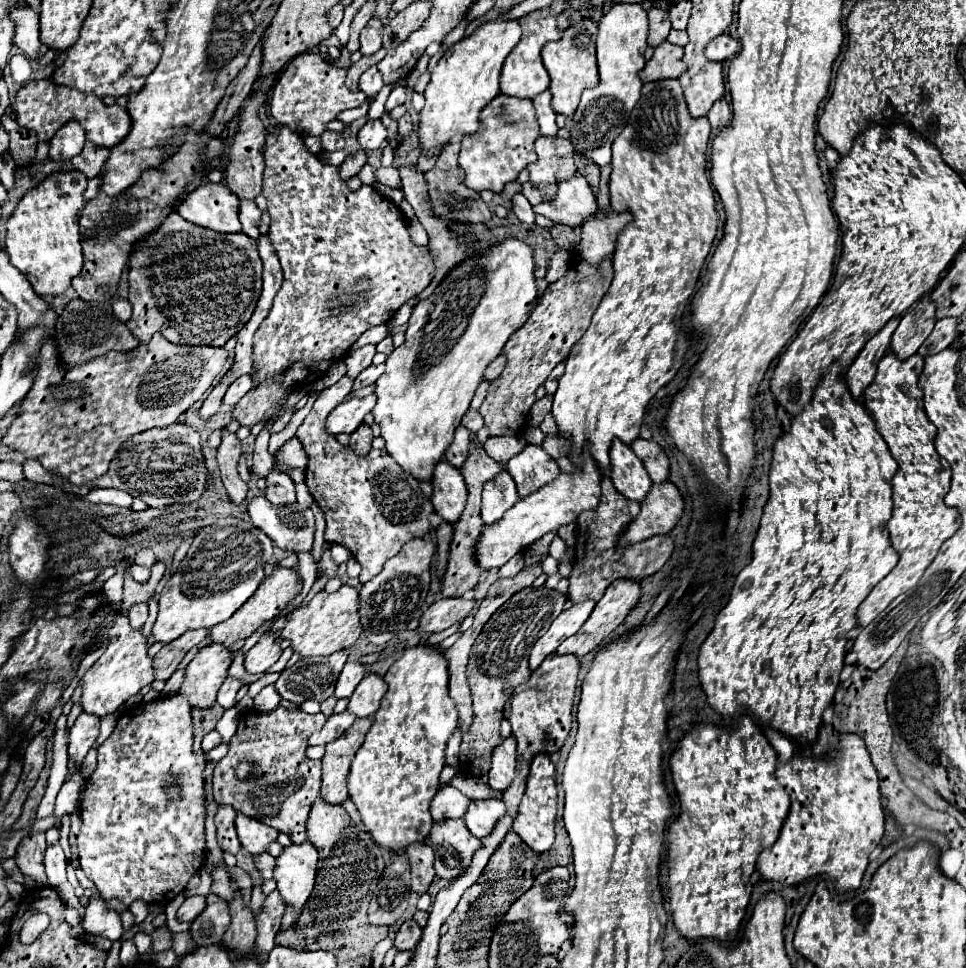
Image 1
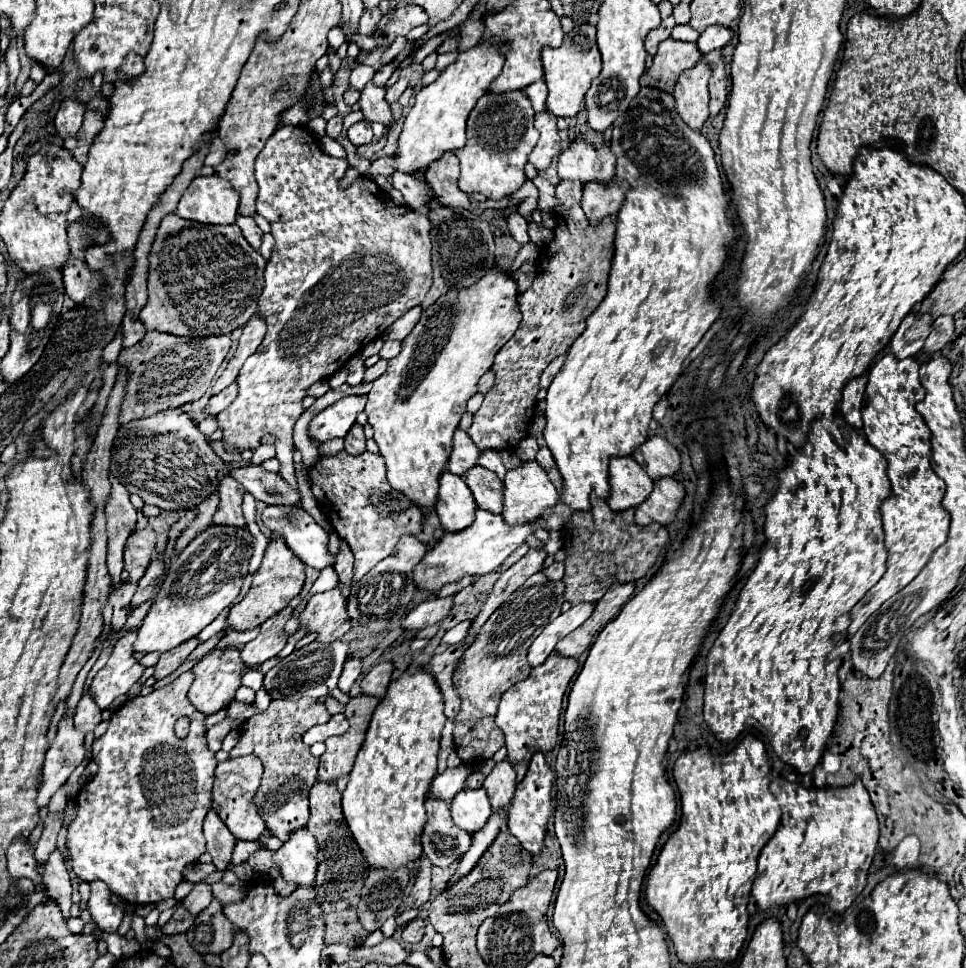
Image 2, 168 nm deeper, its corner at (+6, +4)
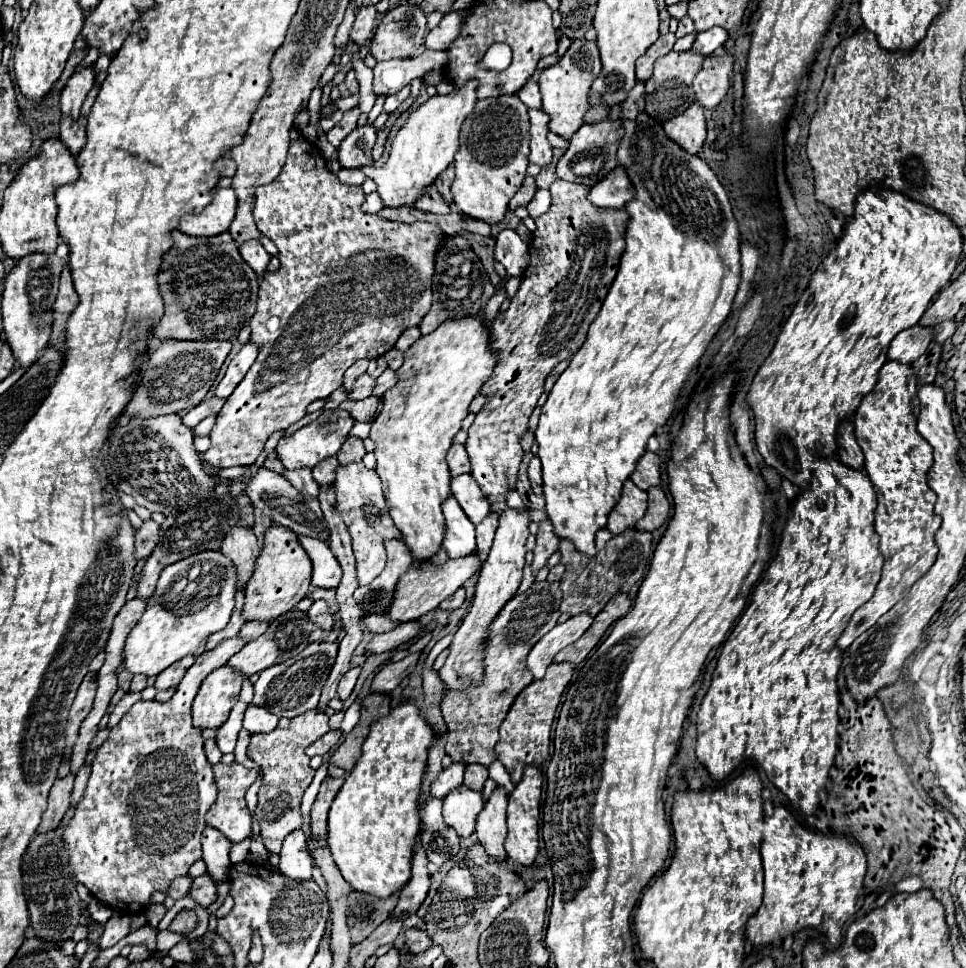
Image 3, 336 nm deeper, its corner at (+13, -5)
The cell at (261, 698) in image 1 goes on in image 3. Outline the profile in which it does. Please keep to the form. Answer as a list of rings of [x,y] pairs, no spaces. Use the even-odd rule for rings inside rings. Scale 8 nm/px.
[[[248,705],[244,713],[244,729],[250,733],[270,733],[276,729],[276,723],[278,723],[278,717],[266,711],[264,707]]]

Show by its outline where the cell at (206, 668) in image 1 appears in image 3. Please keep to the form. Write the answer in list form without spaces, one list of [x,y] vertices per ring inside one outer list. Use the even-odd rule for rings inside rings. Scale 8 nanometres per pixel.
[[[228,665],[214,669],[198,689],[192,703],[194,727],[216,729],[226,719],[238,701],[244,675]]]

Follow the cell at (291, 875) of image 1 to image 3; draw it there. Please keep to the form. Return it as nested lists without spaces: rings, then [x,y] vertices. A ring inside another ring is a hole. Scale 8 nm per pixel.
[[[302,829],[286,835],[280,851],[280,873],[290,879],[312,879],[312,857]]]

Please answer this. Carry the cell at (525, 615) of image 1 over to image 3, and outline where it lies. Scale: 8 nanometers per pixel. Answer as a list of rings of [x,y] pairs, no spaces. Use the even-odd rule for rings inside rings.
[[[534,581],[528,591],[512,597],[488,627],[488,635],[484,639],[482,683],[462,687],[464,691],[452,691],[450,687],[444,691],[440,707],[448,725],[446,753],[454,763],[462,761],[466,765],[478,763],[488,767],[496,761],[494,745],[498,741],[498,727],[504,721],[514,697],[534,681],[532,673],[526,667],[526,655],[538,643],[538,639],[556,625],[560,617],[560,601],[562,591],[558,583],[548,581]]]

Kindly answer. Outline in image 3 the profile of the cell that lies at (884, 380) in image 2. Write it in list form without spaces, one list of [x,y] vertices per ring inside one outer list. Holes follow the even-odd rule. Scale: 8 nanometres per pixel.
[[[886,361],[878,373],[874,391],[862,397],[854,413],[856,441],[864,451],[864,469],[878,493],[876,533],[880,535],[880,553],[884,557],[882,579],[868,603],[858,607],[848,621],[848,627],[838,639],[838,647],[846,649],[858,635],[870,629],[880,615],[896,605],[910,587],[930,569],[936,559],[938,545],[934,541],[940,529],[940,517],[934,513],[936,493],[926,483],[926,473],[932,467],[932,447],[916,431],[918,419],[916,377],[910,365]]]

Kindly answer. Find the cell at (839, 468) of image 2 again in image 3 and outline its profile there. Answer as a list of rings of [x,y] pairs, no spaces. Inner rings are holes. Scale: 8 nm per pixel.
[[[820,457],[818,461],[814,461],[814,471],[812,471],[810,483],[792,501],[792,511],[790,511],[790,517],[784,523],[782,537],[780,537],[780,543],[778,543],[778,551],[776,551],[774,559],[770,561],[766,573],[760,577],[760,583],[754,587],[750,605],[744,609],[744,613],[736,621],[736,627],[732,629],[732,633],[728,635],[728,639],[724,641],[724,645],[720,649],[720,657],[718,657],[718,665],[714,669],[710,689],[704,695],[700,711],[698,711],[696,757],[704,763],[704,767],[710,771],[710,775],[714,779],[724,779],[744,759],[754,759],[766,771],[768,779],[792,801],[792,805],[802,815],[814,815],[814,811],[820,803],[818,791],[826,787],[828,771],[834,765],[834,755],[838,751],[838,701],[840,699],[838,699],[838,687],[836,687],[836,673],[842,665],[842,659],[840,659],[840,649],[838,649],[836,641],[838,641],[840,633],[846,629],[848,619],[852,617],[852,613],[874,595],[874,589],[880,581],[880,571],[882,571],[884,557],[878,551],[878,533],[874,531],[876,505],[878,503],[876,503],[874,485],[870,483],[870,477],[864,471],[858,471],[854,467],[846,467],[836,457]]]

